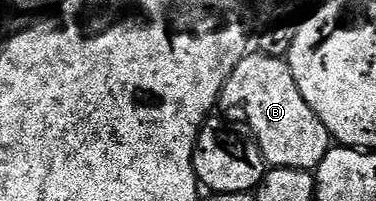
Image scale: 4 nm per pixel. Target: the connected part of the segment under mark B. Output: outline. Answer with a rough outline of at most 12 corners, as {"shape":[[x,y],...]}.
{"shape":[[249,53],[219,102],[269,168],[312,171],[334,145],[284,59]]}

